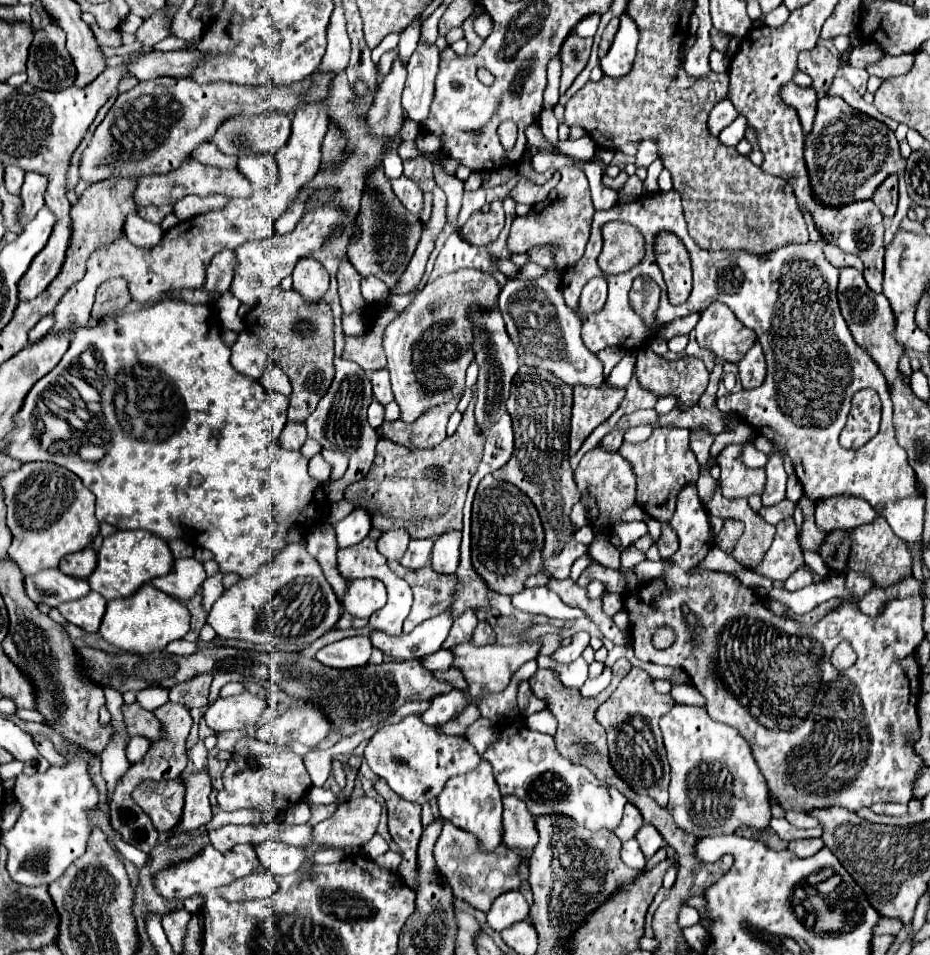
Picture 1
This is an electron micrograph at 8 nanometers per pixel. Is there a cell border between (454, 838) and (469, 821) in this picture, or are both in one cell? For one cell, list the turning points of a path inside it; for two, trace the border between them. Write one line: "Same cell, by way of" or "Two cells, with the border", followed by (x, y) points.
Two cells, with the border (443, 819), (451, 821), (455, 827), (475, 836), (482, 852), (490, 853), (502, 844)

